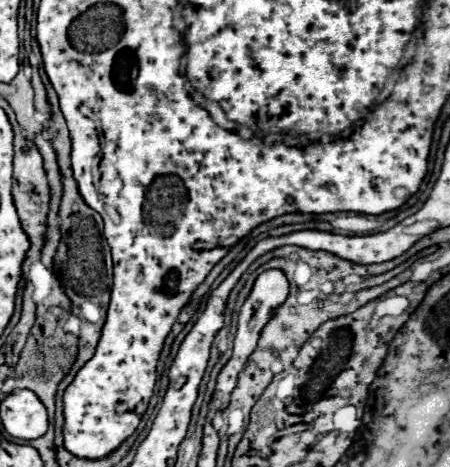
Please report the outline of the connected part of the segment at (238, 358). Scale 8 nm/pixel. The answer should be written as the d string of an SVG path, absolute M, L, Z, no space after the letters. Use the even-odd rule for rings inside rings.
M270 269L270 271L264 271L262 275L258 275L248 299L244 301L242 309L240 309L240 315L238 315L238 331L236 331L236 339L234 339L234 349L232 349L232 357L228 359L228 363L222 367L222 371L218 373L218 379L216 379L216 389L214 389L214 397L212 397L212 403L210 403L210 411L222 411L226 409L228 401L230 401L230 393L236 385L236 379L238 379L238 373L244 369L244 363L248 361L248 357L252 355L252 351L256 349L256 343L258 343L258 337L260 337L260 331L266 327L266 323L272 319L274 311L286 301L288 297L288 281L284 277L282 271L278 269Z

